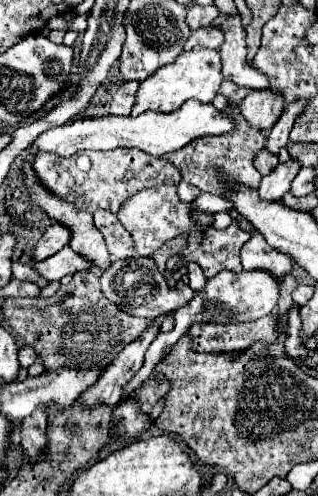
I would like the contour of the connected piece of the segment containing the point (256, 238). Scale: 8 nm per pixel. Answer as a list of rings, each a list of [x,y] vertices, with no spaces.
[[[254,233],[250,237],[250,241],[242,247],[240,257],[242,257],[244,271],[262,269],[262,271],[268,271],[270,275],[274,275],[278,281],[282,281],[282,277],[292,269],[292,259],[288,259],[288,255],[268,247],[266,239],[260,233]]]

